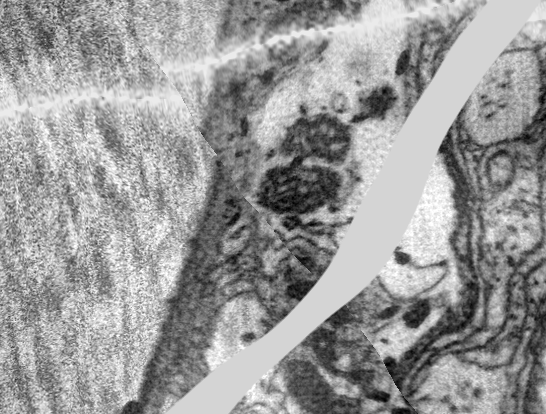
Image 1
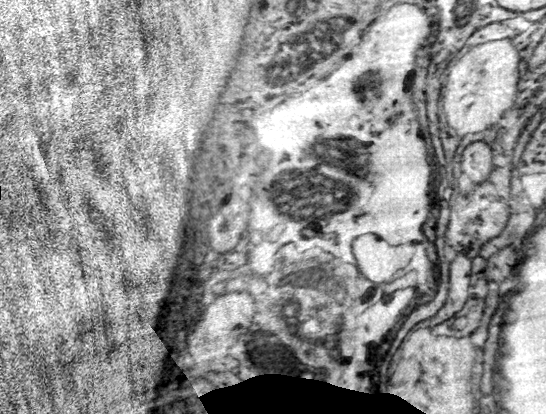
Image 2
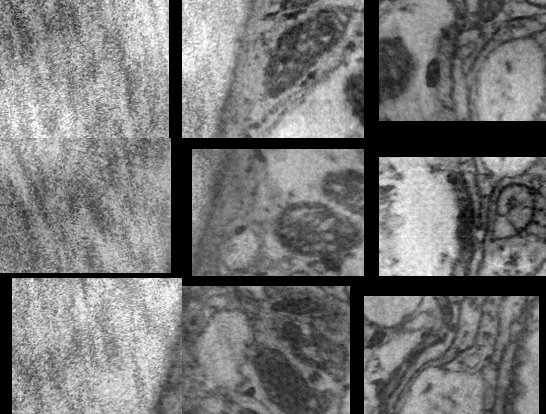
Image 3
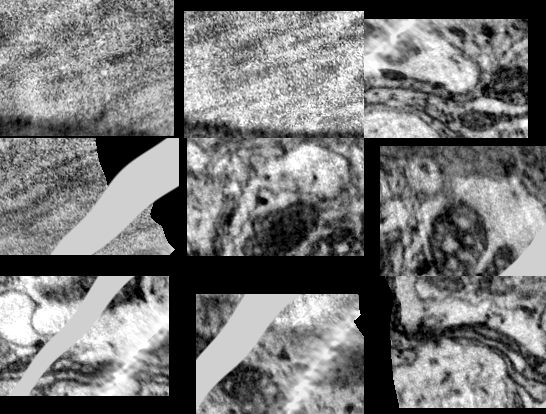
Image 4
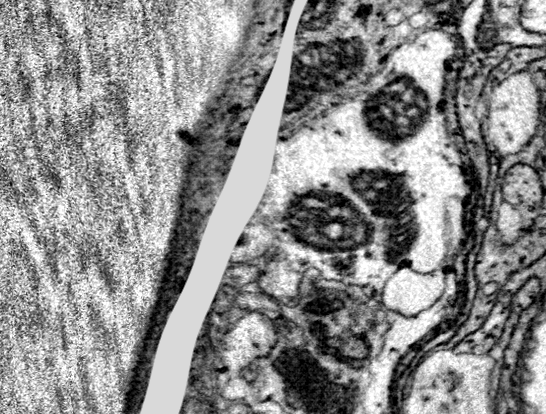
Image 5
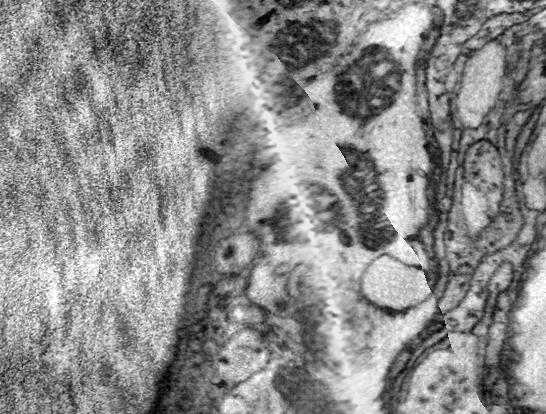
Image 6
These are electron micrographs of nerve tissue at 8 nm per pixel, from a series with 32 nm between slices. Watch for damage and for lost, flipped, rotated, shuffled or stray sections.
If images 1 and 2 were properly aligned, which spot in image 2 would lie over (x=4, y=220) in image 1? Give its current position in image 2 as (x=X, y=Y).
(x=9, y=241)

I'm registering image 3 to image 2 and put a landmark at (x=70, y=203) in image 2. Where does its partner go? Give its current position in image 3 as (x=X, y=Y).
(x=69, y=223)

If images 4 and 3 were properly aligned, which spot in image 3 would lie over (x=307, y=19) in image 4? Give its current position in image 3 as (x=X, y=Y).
(x=61, y=306)

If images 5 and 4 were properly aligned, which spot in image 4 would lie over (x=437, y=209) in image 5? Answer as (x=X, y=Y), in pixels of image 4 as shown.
(x=112, y=335)

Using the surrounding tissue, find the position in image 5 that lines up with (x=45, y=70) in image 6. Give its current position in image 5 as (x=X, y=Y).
(x=16, y=35)

